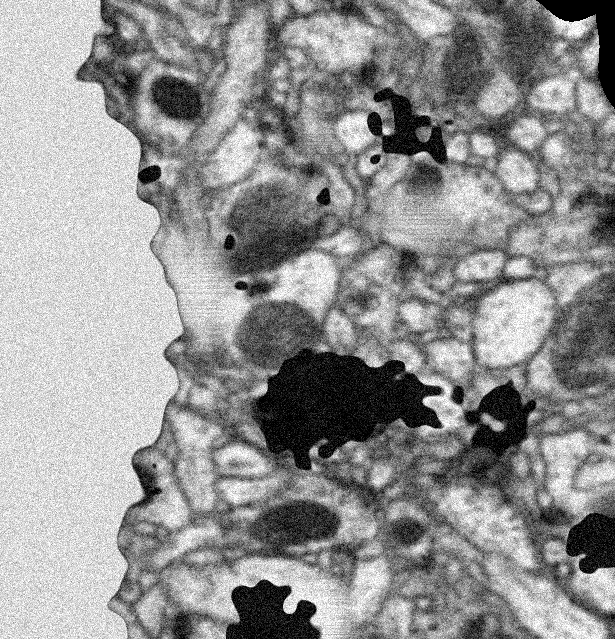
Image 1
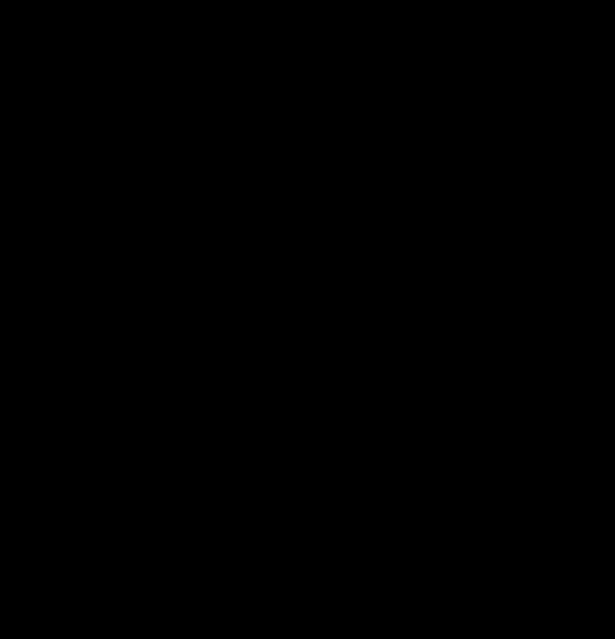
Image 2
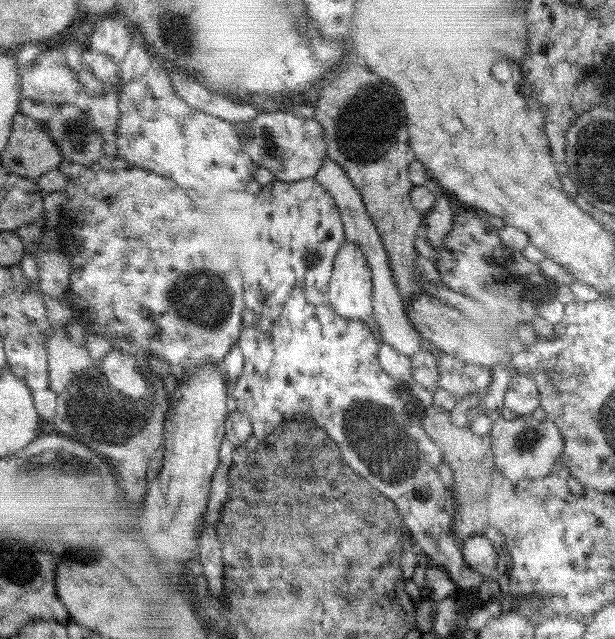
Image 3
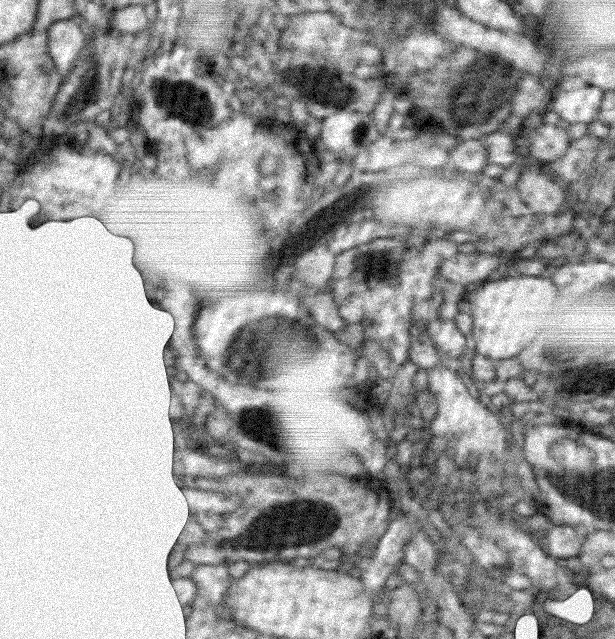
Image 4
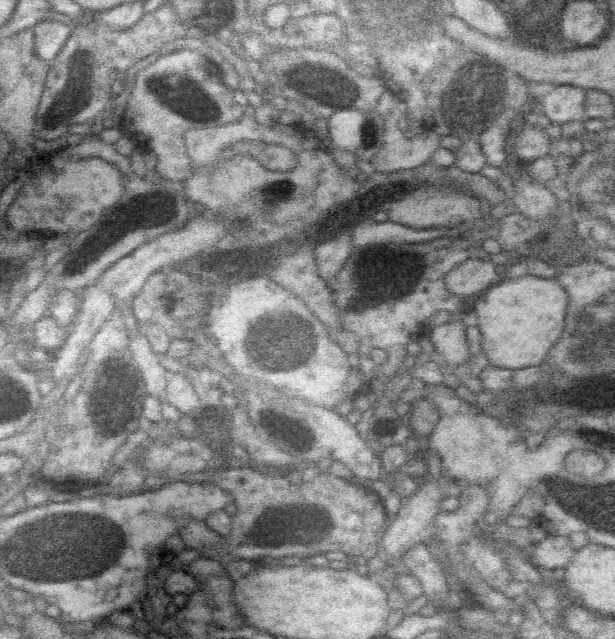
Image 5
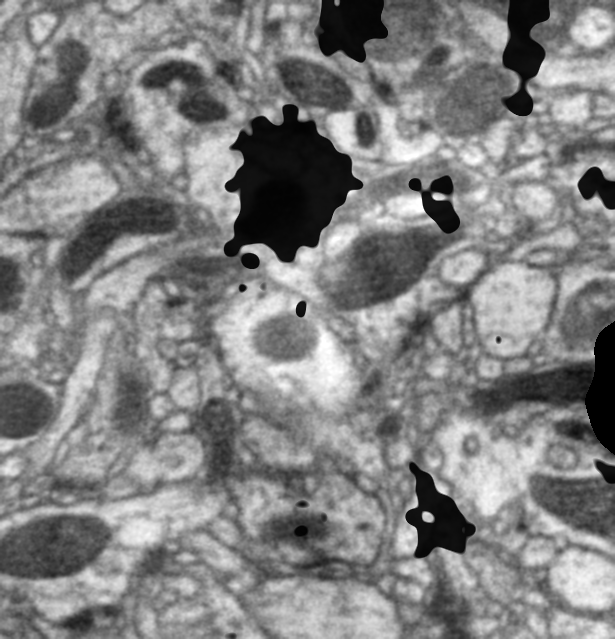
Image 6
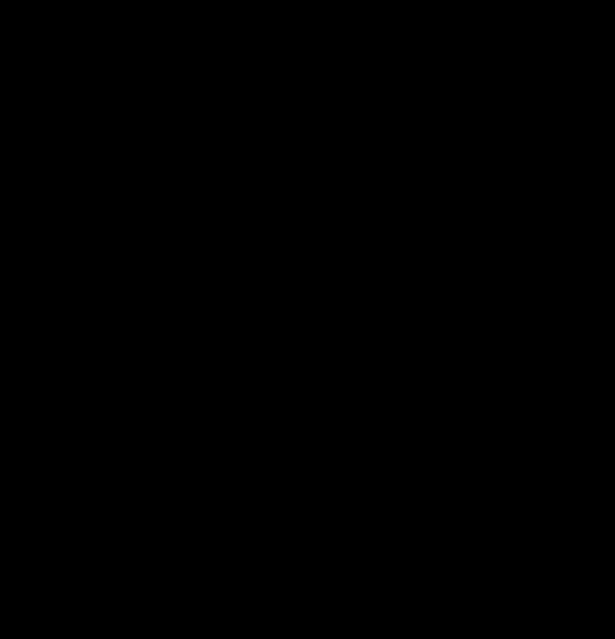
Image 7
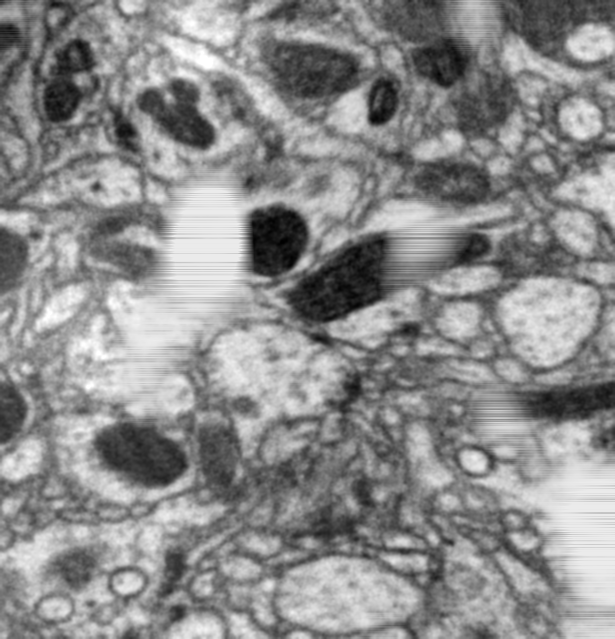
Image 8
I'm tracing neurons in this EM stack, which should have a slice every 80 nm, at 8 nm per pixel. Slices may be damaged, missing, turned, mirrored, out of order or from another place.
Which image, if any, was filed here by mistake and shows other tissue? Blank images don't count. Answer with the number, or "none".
3

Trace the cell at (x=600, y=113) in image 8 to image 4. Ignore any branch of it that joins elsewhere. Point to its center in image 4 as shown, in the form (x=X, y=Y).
(x=582, y=106)

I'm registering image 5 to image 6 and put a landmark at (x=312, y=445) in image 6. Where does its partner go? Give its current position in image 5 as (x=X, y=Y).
(x=308, y=449)

